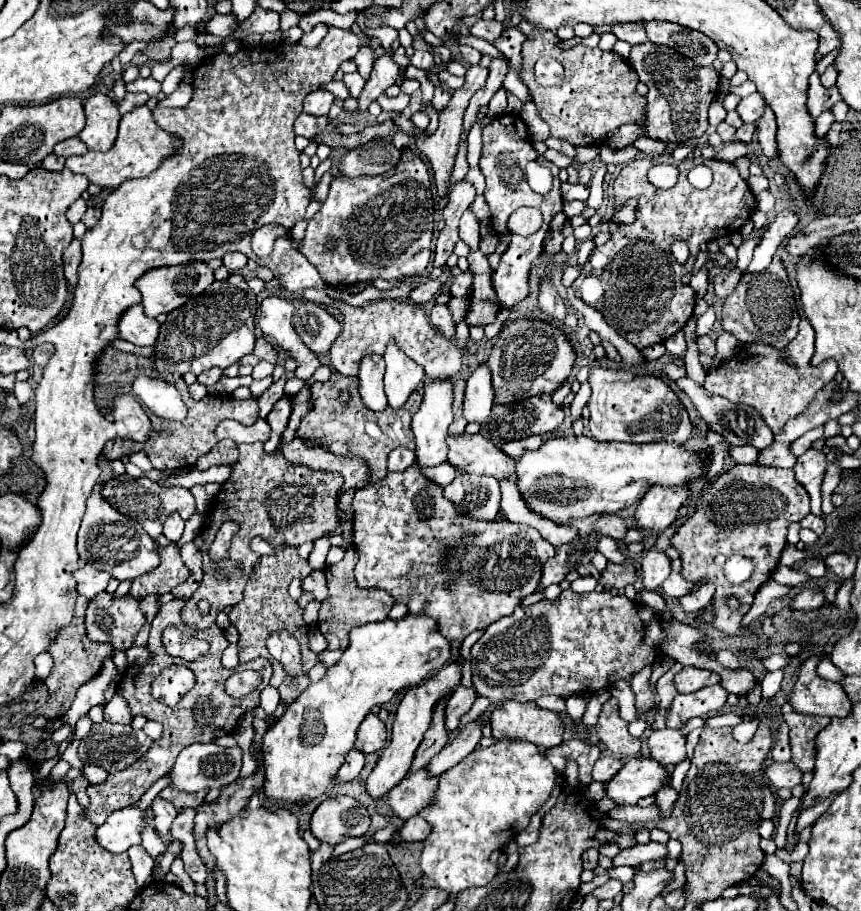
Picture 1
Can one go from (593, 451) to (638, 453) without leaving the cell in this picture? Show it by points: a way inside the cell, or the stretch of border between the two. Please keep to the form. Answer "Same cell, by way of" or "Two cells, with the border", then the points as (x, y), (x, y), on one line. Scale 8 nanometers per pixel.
Same cell, by way of (614, 461)

